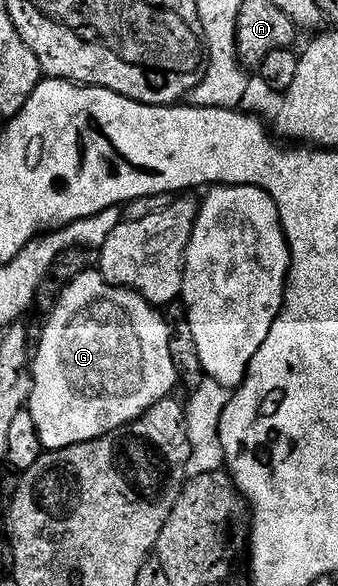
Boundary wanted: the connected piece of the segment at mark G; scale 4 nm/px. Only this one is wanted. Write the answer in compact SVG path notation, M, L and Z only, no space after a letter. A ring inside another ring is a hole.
M85 272L77 276L74 281L67 283L63 287L60 299L56 302L56 307L52 310L52 315L48 318L48 323L44 326L44 335L40 338L40 347L35 347L34 361L30 366L30 377L32 380L32 394L28 398L26 409L32 414L34 426L40 437L41 444L45 451L61 450L70 448L74 444L82 444L90 439L100 438L104 434L118 432L123 426L128 426L131 422L139 420L148 411L149 404L160 402L173 393L176 386L178 373L174 366L172 356L170 356L170 336L169 324L164 323L164 318L157 307L145 302L141 294L134 290L126 290L123 286L111 286L99 272ZM116 394L132 394L136 402L116 402Z

